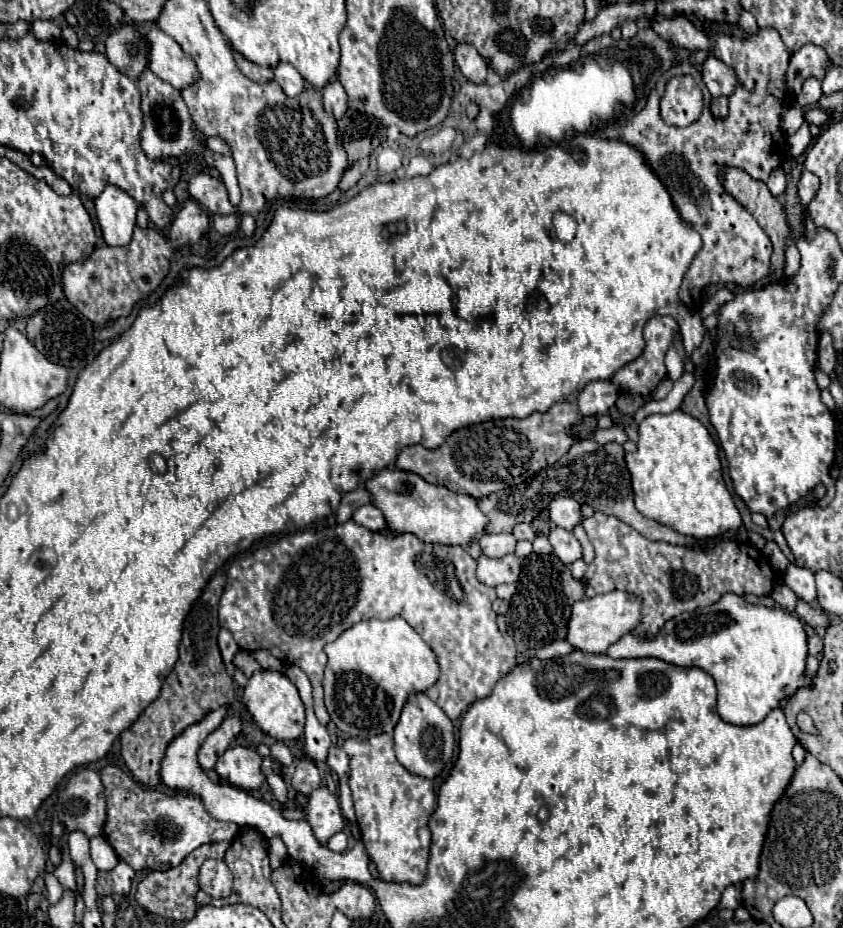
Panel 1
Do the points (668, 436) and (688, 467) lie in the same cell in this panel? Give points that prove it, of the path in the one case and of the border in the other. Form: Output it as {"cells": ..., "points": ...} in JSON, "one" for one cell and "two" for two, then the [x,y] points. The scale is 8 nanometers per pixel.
{"cells":"one","points":[[680,471]]}

